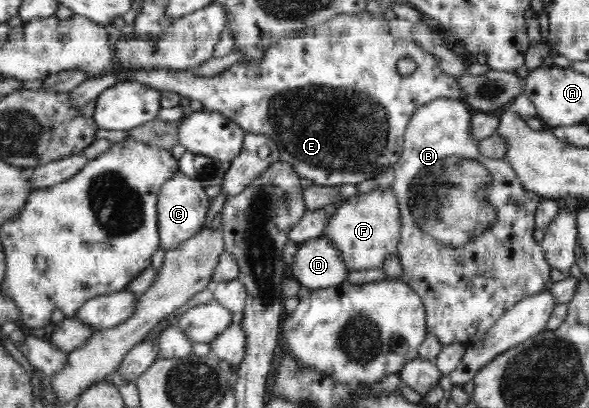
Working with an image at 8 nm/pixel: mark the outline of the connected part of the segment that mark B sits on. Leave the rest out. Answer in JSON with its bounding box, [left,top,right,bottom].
[390,98,552,347]

